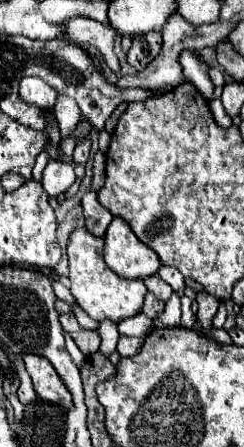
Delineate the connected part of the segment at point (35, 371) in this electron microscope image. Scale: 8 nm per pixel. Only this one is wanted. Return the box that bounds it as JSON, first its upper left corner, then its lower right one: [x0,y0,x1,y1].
[23,355,73,409]

